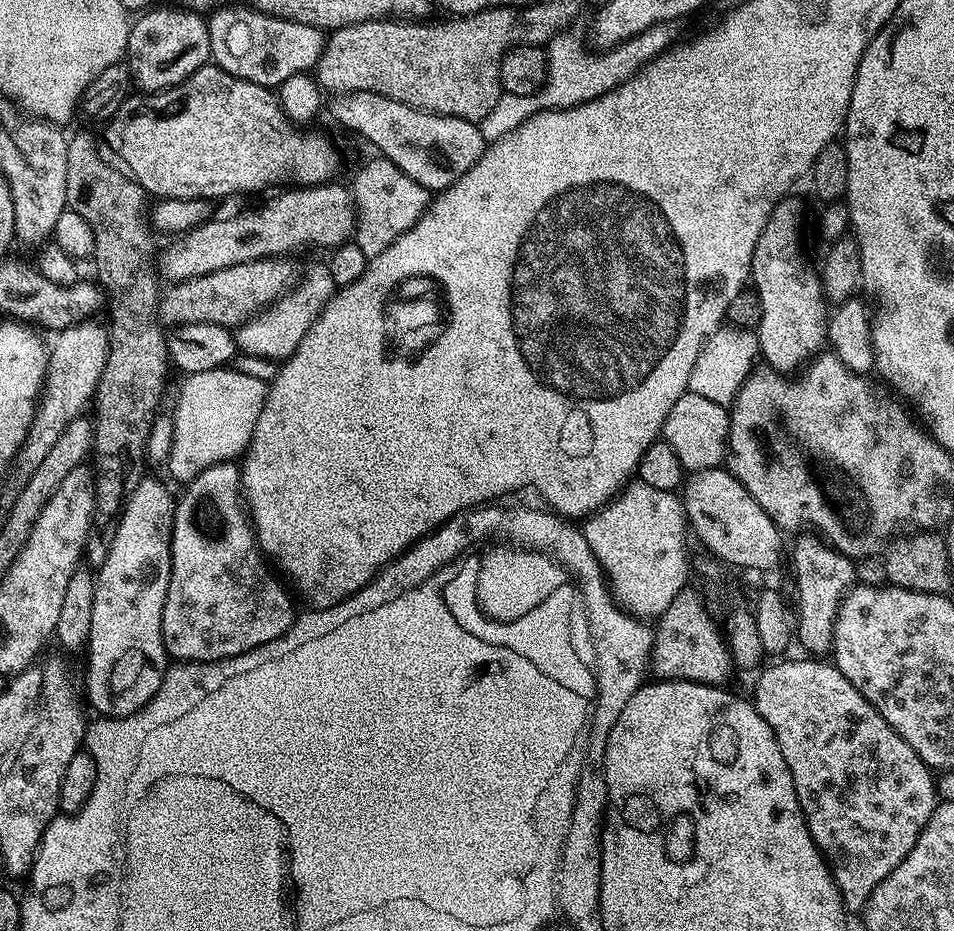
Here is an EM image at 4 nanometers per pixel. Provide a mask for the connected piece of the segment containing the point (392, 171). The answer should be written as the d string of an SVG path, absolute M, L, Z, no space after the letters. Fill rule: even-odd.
M383 156L366 163L350 184L353 207L356 209L354 243L369 259L376 257L406 230L416 224L431 203L432 194L410 178L400 167Z

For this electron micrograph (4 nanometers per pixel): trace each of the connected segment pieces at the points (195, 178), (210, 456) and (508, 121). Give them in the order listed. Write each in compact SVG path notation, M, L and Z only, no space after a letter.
M209 62L193 74L189 80L182 84L176 84L165 91L152 94L132 94L124 101L124 104L116 115L111 117L112 132L120 143L120 156L123 167L143 186L145 193L152 198L165 200L206 200L215 201L215 196L232 196L235 192L256 192L259 188L268 188L271 184L276 186L311 186L313 184L326 184L333 179L336 167L340 164L340 156L336 148L320 132L307 132L304 126L297 126L288 119L284 109L280 107L280 97L271 88L263 88L254 82L246 82L242 78L232 76L226 70L216 67Z
M229 367L187 375L172 414L172 446L166 467L181 484L187 484L210 466L229 463L247 451L254 426L264 409L268 386L249 372Z
M561 34L549 40L546 45L548 54L548 77L544 79L544 84L534 94L510 94L504 92L494 102L494 110L486 114L486 118L478 121L480 133L485 142L500 140L526 118L530 118L539 112L545 112L551 108L573 108L579 104L590 102L602 94L617 88L622 82L626 82L631 77L628 72L630 60L614 60L608 58L607 50L598 52L587 52L580 44L575 44L568 37L568 34Z

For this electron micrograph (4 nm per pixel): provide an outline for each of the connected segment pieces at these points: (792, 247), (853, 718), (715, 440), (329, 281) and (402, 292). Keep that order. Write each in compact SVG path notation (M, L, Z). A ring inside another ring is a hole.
M797 194L784 196L774 206L770 218L766 222L763 234L758 238L758 246L754 246L750 280L760 299L762 314L758 325L760 339L759 355L763 363L781 374L792 374L795 368L803 369L813 358L821 355L828 338L829 305L820 289L820 277L814 264L808 261L804 253L804 219L808 216L808 208L804 200Z
M820 658L788 659L772 662L772 665L769 663L755 677L755 679L757 678L756 689L753 690L751 699L756 705L758 714L762 714L762 718L768 723L770 730L774 730L774 734L778 738L782 758L786 758L786 766L790 766L790 778L794 778L794 790L804 815L804 821L810 830L812 841L816 843L820 853L824 855L824 859L828 861L828 868L832 871L834 882L844 899L845 909L852 914L859 913L868 903L871 892L906 858L928 819L931 818L932 812L937 808L938 793L934 772L922 762L922 758L918 758L915 750L888 725L886 718L882 718L882 714L878 714L876 707L870 702L866 702L866 698L858 690L854 690L854 686L836 669L835 663L823 664L825 661Z
M687 391L682 398L678 398L678 402L674 402L670 414L666 414L662 439L674 446L674 454L678 454L685 473L719 468L728 456L729 419L730 412L725 405Z
M327 263L316 264L300 281L297 279L292 287L285 291L275 303L268 305L259 314L244 321L235 329L236 347L241 353L245 352L248 358L257 356L267 360L283 362L294 354L298 342L310 330L312 323L320 316L329 300L337 291L338 285L330 274Z
M425 270L422 272L408 273L408 276L401 276L396 280L395 284L392 284L392 288L388 288L388 292L384 292L384 300L380 300L380 338L381 346L379 352L384 352L384 361L387 365L391 364L405 364L407 369L414 371L421 369L428 358L432 348L438 344L438 327L442 320L434 320L432 314L428 312L436 298L438 296L448 296L448 284L442 283L442 277L434 274L432 270ZM412 282L428 282L428 290L420 292L420 294L406 294L406 286ZM398 340L404 340L400 342L400 346L404 344L404 348L394 348L398 346ZM392 346L392 348L390 348ZM394 350L394 352L390 352Z

